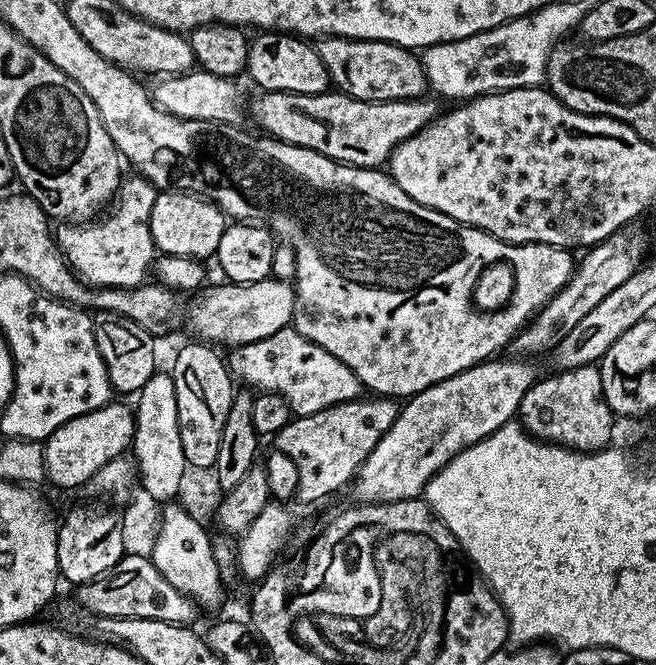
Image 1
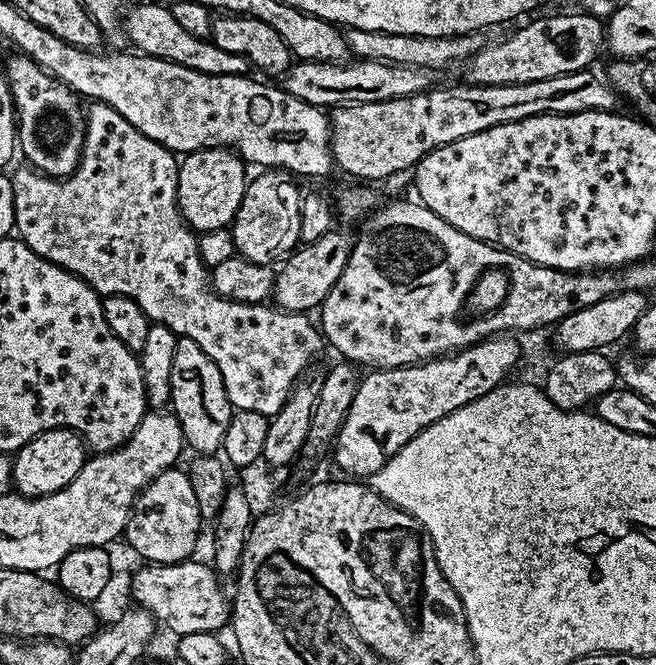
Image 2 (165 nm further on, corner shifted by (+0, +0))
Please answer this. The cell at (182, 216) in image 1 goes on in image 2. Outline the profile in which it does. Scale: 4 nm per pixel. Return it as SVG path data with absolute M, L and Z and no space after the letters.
M203 148L187 153L179 161L176 173L176 204L185 224L197 234L203 234L219 228L228 228L238 214L238 206L244 197L246 175L245 161L235 152L226 148Z

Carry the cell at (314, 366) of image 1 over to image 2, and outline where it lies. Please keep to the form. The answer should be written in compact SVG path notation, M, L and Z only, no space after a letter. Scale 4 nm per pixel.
M93 103L91 107L92 109L89 107L86 112L84 149L80 155L80 165L76 167L71 176L67 178L45 176L43 172L37 172L31 166L23 166L24 168L18 169L16 173L11 173L14 214L16 215L14 228L19 239L23 240L26 246L30 246L30 250L34 250L34 254L38 254L44 260L49 260L50 263L56 264L67 272L72 272L78 278L85 280L95 292L100 293L101 297L125 296L130 298L134 302L138 302L138 306L142 306L142 310L147 314L151 323L166 326L178 338L197 344L212 359L214 366L218 366L218 370L222 374L222 382L226 386L228 401L231 402L233 409L254 410L269 418L276 416L278 410L282 410L282 406L288 401L288 395L292 393L293 384L309 371L308 363L320 352L322 333L319 327L313 321L311 324L308 321L309 317L302 312L285 312L275 306L267 308L267 303L264 302L245 302L240 298L229 298L227 295L225 295L226 297L219 296L218 293L211 292L208 289L210 272L209 269L205 268L200 257L200 241L197 233L185 224L180 213L180 207L176 204L177 157L158 142L146 138L146 134L142 134L134 126L130 126L130 122L126 122L126 118L122 118L122 114L118 114L118 110L98 103Z

